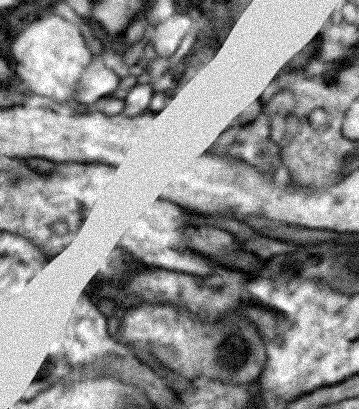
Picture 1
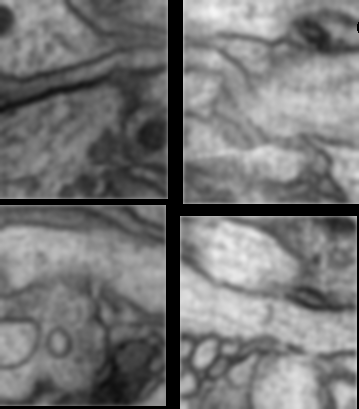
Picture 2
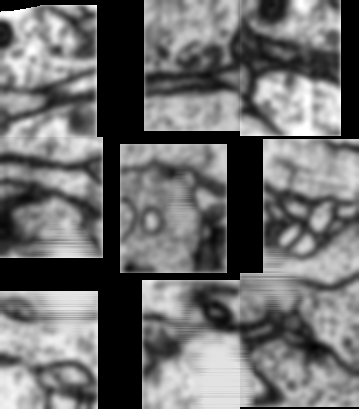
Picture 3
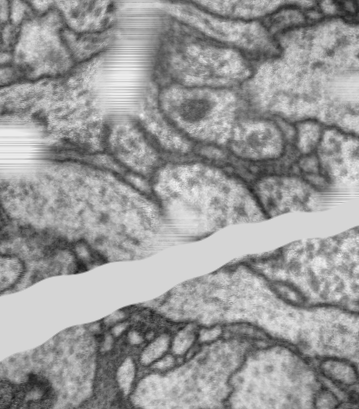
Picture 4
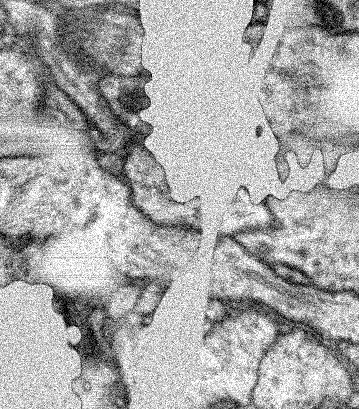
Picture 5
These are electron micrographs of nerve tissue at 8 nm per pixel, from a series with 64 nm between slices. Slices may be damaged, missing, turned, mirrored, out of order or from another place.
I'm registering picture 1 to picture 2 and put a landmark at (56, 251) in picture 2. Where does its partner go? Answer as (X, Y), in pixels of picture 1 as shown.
(324, 206)

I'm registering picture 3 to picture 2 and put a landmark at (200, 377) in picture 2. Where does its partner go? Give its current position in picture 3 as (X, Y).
(319, 238)

